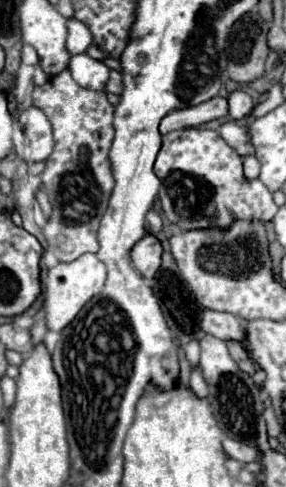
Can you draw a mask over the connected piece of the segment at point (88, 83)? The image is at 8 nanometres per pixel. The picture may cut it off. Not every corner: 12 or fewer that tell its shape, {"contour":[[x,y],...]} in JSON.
{"contour":[[86,53],[70,59],[80,87],[102,91],[110,67]]}

